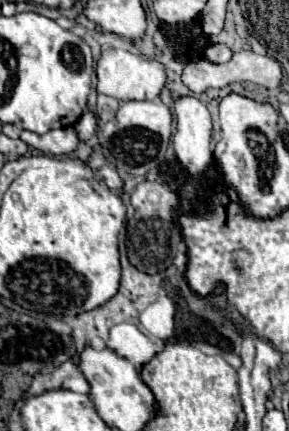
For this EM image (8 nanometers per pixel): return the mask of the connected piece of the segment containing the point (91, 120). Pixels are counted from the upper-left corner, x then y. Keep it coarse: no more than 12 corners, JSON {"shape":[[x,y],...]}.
{"shape":[[90,112],[74,124],[80,140],[88,140],[96,132],[96,116]]}

